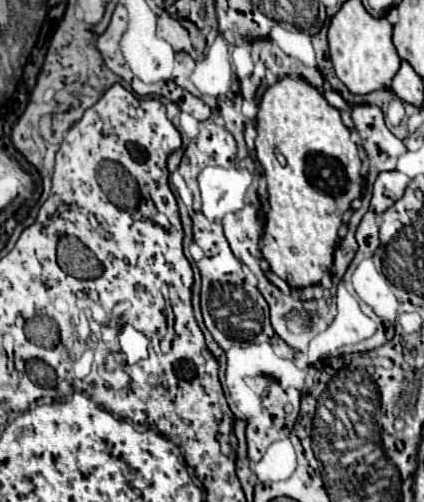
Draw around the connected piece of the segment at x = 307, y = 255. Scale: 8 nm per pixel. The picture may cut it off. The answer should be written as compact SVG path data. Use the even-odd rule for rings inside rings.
M284 77L264 91L256 131L256 155L264 167L270 193L270 213L266 217L262 255L270 269L292 289L312 287L332 269L342 217L350 209L350 203L362 193L358 147L350 141L350 131L344 127L340 113L328 105L328 101L308 81L294 77ZM276 155L284 155L288 165L280 167Z

